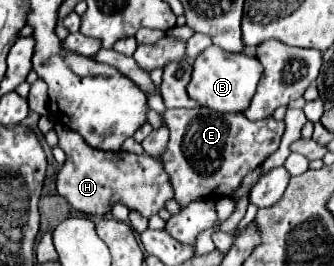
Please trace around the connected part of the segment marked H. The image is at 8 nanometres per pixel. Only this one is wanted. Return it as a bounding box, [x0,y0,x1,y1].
[57,123,173,217]

